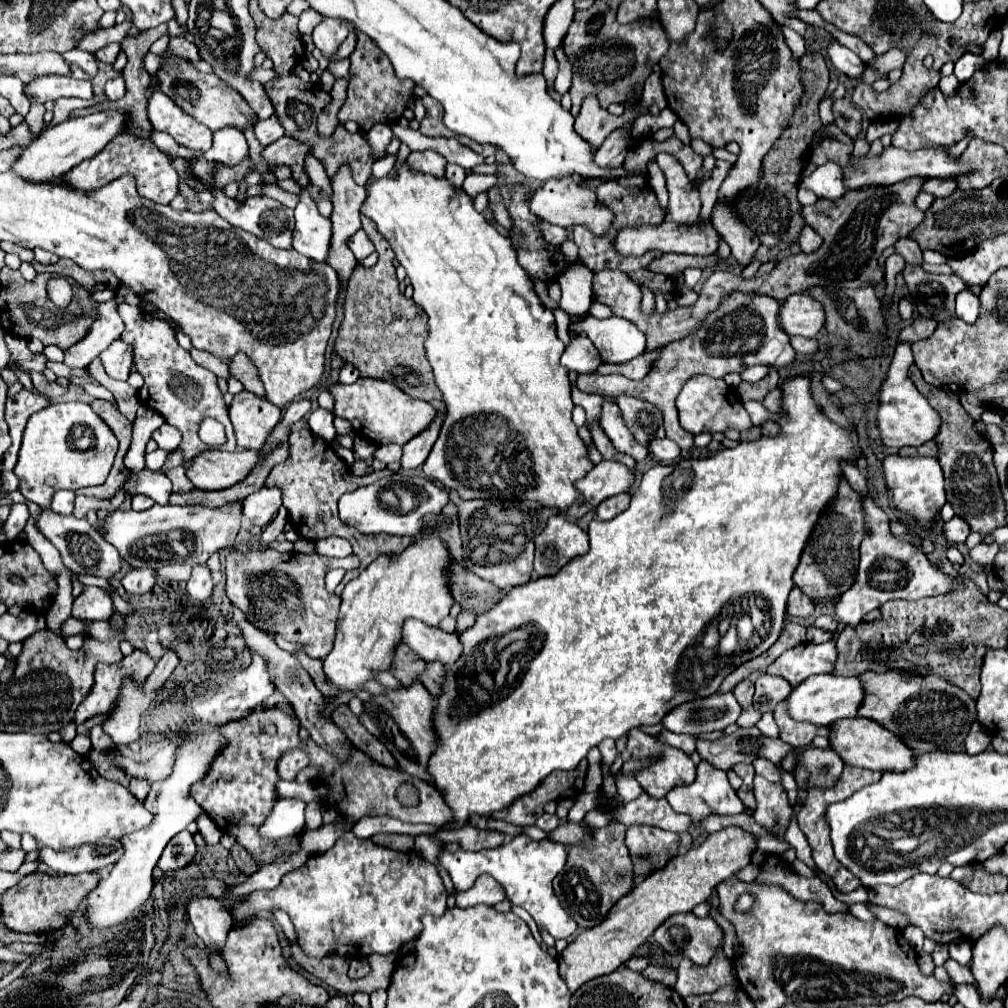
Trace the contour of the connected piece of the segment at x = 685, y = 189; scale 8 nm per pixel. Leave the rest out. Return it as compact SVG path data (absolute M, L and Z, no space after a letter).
M659 153L655 161L667 181L667 191L669 191L667 219L683 225L695 225L701 211L697 183L687 179L681 163L675 157L667 153Z

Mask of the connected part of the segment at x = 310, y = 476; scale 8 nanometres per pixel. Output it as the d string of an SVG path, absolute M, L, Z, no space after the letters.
M301 429L301 431L293 431L289 435L289 457L287 461L275 465L265 481L265 487L277 487L283 491L283 505L289 511L289 521L295 527L295 531L309 539L309 541L317 541L317 539L325 539L331 535L343 537L353 545L353 553L359 557L361 567L353 573L347 573L347 579L351 579L349 575L357 575L359 571L363 571L377 555L383 553L395 553L395 551L403 551L409 543L411 537L399 537L399 535L387 535L387 533L379 533L379 535L363 535L359 531L355 531L355 527L345 525L339 515L337 515L337 501L343 493L347 491L355 491L363 485L375 483L383 477L391 475L389 469L383 471L373 471L371 475L363 475L363 477L355 477L351 473L351 469L347 467L347 463L335 455L331 443L315 437L311 431Z

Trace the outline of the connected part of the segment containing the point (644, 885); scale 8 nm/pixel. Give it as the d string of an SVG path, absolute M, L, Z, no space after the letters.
M731 825L707 835L699 845L691 847L691 851L675 855L665 867L657 869L655 875L649 875L649 879L637 883L611 907L599 925L581 931L575 941L569 943L557 957L559 973L569 991L575 993L589 979L609 975L619 965L629 961L635 951L653 937L655 929L667 917L675 913L691 913L695 905L709 901L713 889L721 881L733 877L737 871L751 863L751 853L755 849L757 837L739 825Z

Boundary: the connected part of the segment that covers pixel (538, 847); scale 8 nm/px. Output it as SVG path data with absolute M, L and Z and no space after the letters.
M517 835L509 843L495 847L495 849L483 849L483 851L475 851L475 853L463 851L463 849L451 853L451 851L443 849L437 857L439 865L449 873L457 891L471 889L473 883L477 881L477 877L487 873L505 889L507 899L513 905L521 905L537 921L537 925L549 929L549 933L555 939L567 939L577 931L577 923L565 913L565 909L561 907L561 903L551 887L551 881L563 869L565 859L567 859L565 845L551 843L549 839L531 841L525 835Z

